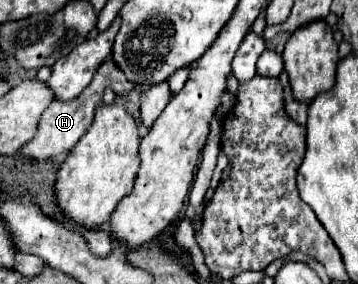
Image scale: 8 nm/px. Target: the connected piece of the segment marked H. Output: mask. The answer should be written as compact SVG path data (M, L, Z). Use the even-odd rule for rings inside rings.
M109 60L109 62L103 62L99 66L99 70L95 72L95 78L91 80L91 84L81 92L79 98L71 100L71 102L59 102L59 100L53 100L47 110L41 114L41 122L39 122L39 128L35 132L35 136L25 142L19 150L17 150L17 156L19 158L31 158L31 160L49 160L53 156L59 156L59 154L67 154L77 142L79 138L85 134L85 130L91 126L91 120L93 120L93 112L95 112L95 106L101 104L101 98L103 98L103 90L111 86L115 90L117 96L125 96L131 88L135 88L135 84L131 84L123 72L119 72L119 68L115 68L115 64Z

